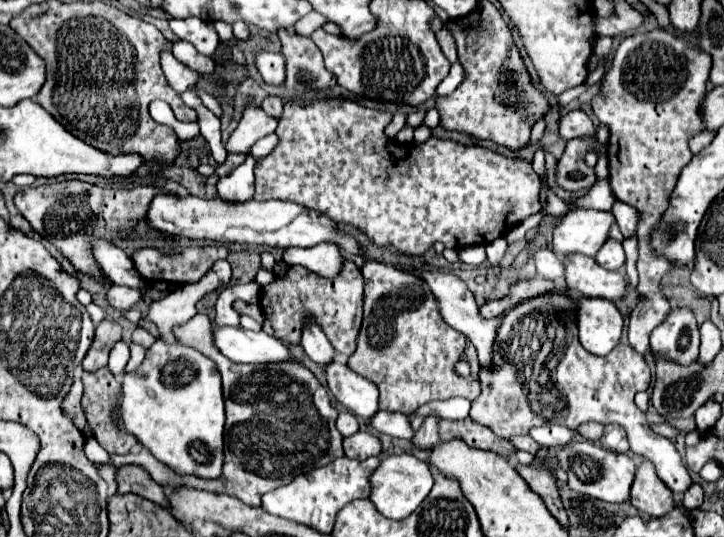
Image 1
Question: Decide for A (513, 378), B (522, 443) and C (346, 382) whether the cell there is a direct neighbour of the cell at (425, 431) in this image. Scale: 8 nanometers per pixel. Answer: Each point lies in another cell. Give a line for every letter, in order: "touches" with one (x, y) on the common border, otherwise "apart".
A: apart
B: apart
C: apart

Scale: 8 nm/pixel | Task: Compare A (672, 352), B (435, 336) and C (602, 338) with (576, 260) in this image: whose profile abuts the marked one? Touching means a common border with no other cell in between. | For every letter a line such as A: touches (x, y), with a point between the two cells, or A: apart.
A: apart
B: apart
C: touches (595, 297)

